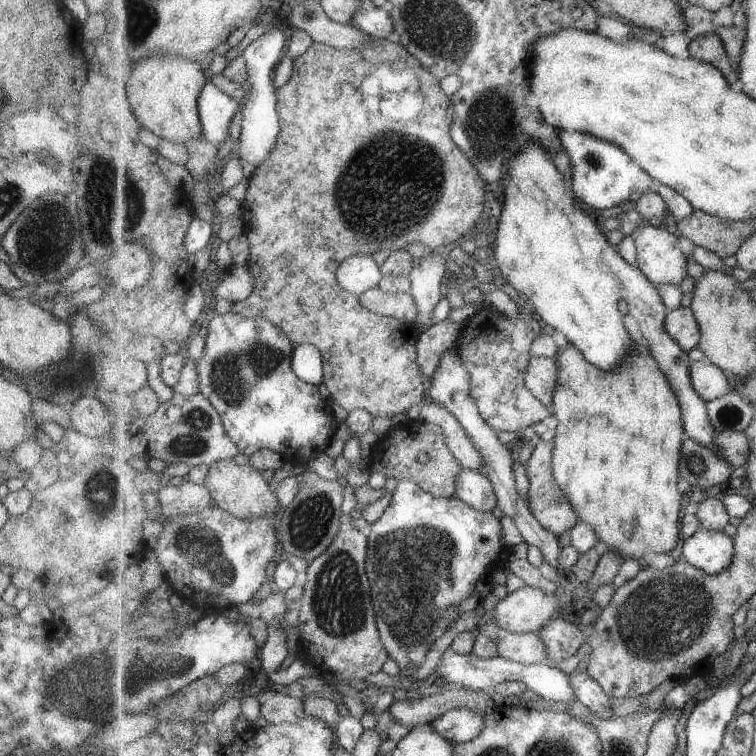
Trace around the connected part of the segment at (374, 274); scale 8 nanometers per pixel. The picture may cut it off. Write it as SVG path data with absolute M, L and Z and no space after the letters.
M371 253L367 256L353 256L341 264L337 270L337 280L339 284L356 295L361 296L364 292L377 289L379 282L384 278L379 264L371 258Z

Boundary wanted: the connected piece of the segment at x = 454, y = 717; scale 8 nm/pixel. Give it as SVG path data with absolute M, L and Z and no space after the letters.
M469 708L452 709L447 714L435 718L431 724L441 736L455 745L475 740L477 734L483 732L484 716Z

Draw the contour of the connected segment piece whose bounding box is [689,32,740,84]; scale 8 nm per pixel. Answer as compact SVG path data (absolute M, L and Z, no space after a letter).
M717 32L699 35L697 38L694 38L689 45L689 52L699 60L716 65L724 73L730 84L740 79L739 70L736 68L725 43Z

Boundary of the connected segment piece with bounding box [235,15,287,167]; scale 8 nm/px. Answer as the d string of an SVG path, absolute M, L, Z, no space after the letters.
M282 16L275 17L274 27L251 42L244 49L242 55L248 64L248 81L252 84L252 88L243 100L241 133L235 147L239 159L257 167L263 165L277 150L277 142L279 142L282 129L276 86L274 85L274 72L285 57L287 50L287 36L285 36L285 32L276 28L276 25L279 25L280 17Z

